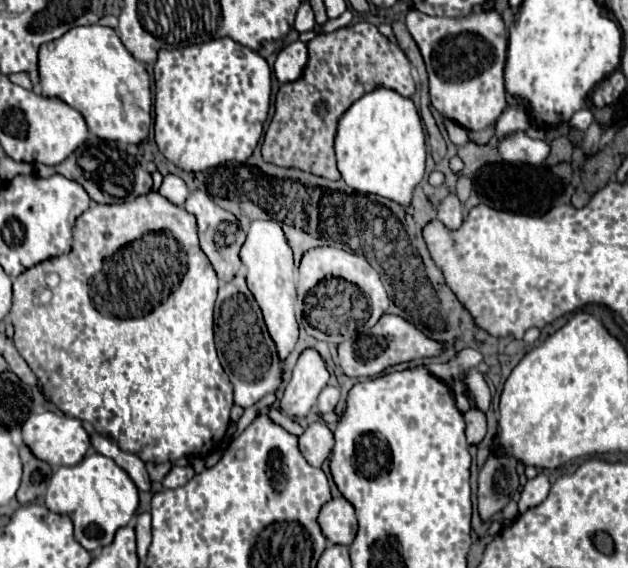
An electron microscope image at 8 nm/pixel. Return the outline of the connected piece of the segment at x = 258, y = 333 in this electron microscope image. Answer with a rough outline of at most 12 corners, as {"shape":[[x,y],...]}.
{"shape":[[244,273],[218,289],[216,349],[246,409],[282,363]]}

